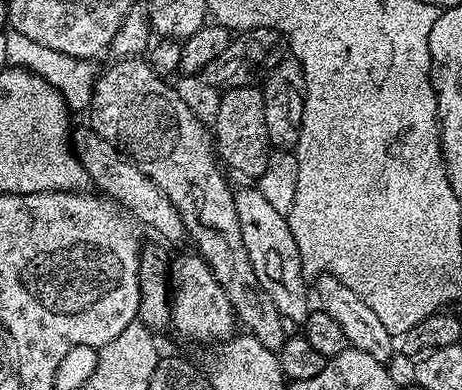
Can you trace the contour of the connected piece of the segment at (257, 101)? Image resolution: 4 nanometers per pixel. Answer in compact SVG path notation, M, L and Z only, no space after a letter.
M261 87L228 88L221 93L214 112L212 139L216 155L231 173L257 178L264 174L272 151L268 126L264 126L264 98Z

